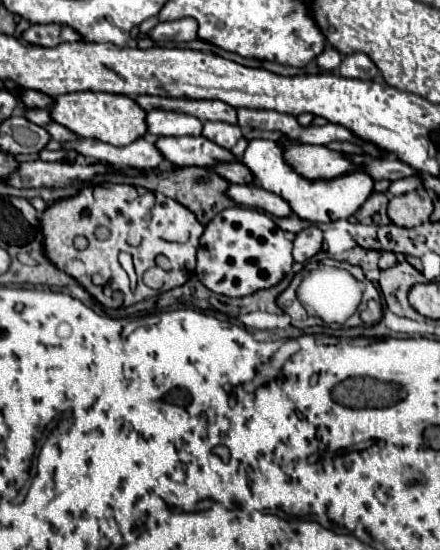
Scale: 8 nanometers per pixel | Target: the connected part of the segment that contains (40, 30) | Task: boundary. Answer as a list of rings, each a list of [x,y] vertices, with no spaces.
[[[48,23],[48,25],[30,25],[22,33],[22,39],[42,47],[56,47],[58,43],[64,43],[64,41],[80,41],[82,35],[68,25]]]

